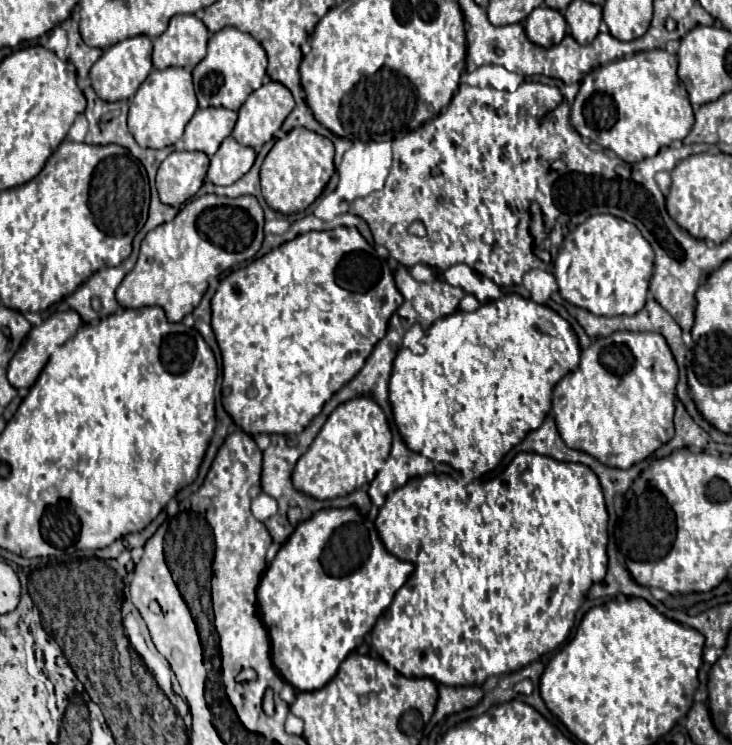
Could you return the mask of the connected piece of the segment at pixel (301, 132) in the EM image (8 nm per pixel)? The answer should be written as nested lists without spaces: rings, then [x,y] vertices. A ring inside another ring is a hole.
[[[294,128],[284,138],[276,140],[272,150],[264,158],[260,170],[262,196],[266,204],[276,212],[282,214],[304,212],[322,194],[332,174],[334,174],[334,144],[308,128]]]

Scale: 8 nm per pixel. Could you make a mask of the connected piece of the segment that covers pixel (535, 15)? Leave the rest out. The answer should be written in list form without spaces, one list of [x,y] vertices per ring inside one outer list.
[[[540,6],[526,18],[524,30],[526,30],[526,36],[532,44],[542,46],[542,48],[550,48],[564,38],[566,22],[558,10],[552,10],[548,6]]]

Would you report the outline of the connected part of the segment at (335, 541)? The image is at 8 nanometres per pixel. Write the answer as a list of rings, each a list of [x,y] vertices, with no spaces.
[[[356,508],[320,510],[310,520],[298,524],[288,542],[278,550],[274,562],[266,568],[256,590],[262,622],[270,634],[272,664],[278,674],[300,692],[326,686],[334,678],[340,662],[360,646],[410,574],[412,564],[388,554],[374,524],[360,516]]]

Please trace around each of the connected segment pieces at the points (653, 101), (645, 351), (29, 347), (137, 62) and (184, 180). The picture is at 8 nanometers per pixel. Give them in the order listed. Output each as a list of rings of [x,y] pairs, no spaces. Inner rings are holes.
[[[646,50],[630,58],[598,66],[588,72],[580,84],[580,92],[572,104],[570,122],[584,140],[596,142],[602,148],[614,150],[624,162],[640,162],[644,158],[656,156],[660,148],[672,144],[674,140],[684,140],[694,124],[692,106],[682,82],[676,76],[678,60],[666,50]]]
[[[614,332],[606,338],[596,338],[582,350],[578,370],[566,374],[552,394],[552,412],[556,428],[568,448],[586,452],[610,468],[630,468],[648,458],[654,450],[674,436],[674,400],[678,384],[676,360],[658,332]]]
[[[70,310],[70,312],[56,312],[48,317],[48,320],[44,324],[32,328],[30,334],[28,334],[28,338],[24,340],[24,346],[16,352],[16,358],[12,358],[12,362],[8,366],[8,380],[10,380],[10,384],[14,388],[30,388],[36,382],[38,374],[42,372],[44,364],[48,364],[50,356],[60,346],[64,346],[64,342],[68,338],[72,338],[77,333],[80,324],[82,324],[80,316],[74,310]]]
[[[134,36],[126,38],[108,50],[98,58],[98,62],[90,70],[90,82],[96,94],[106,100],[106,102],[118,102],[118,100],[128,100],[130,96],[136,94],[138,86],[146,80],[148,72],[152,70],[152,40],[148,36]]]
[[[172,152],[158,168],[156,188],[160,200],[180,208],[204,184],[208,162],[204,152]]]

